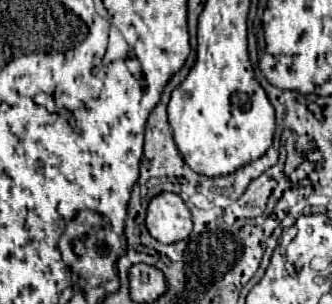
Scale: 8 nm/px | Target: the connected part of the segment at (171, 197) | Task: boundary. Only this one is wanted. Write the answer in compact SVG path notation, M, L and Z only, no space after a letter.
M162 191L148 203L146 227L150 235L160 243L182 241L192 231L190 209L180 195Z

